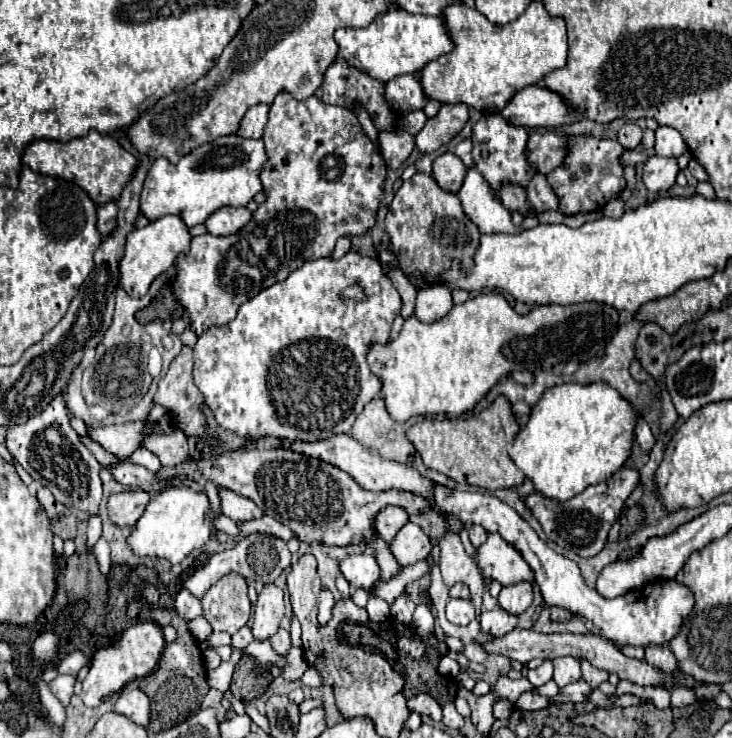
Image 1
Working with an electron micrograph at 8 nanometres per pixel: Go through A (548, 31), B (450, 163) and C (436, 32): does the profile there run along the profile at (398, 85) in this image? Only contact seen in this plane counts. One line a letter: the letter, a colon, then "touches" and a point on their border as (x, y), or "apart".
A: touches (421, 87)
B: apart
C: touches (401, 75)

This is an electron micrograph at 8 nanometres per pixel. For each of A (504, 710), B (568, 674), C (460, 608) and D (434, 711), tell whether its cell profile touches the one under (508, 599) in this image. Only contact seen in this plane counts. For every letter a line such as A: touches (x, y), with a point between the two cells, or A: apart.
A: apart
B: apart
C: apart
D: apart

